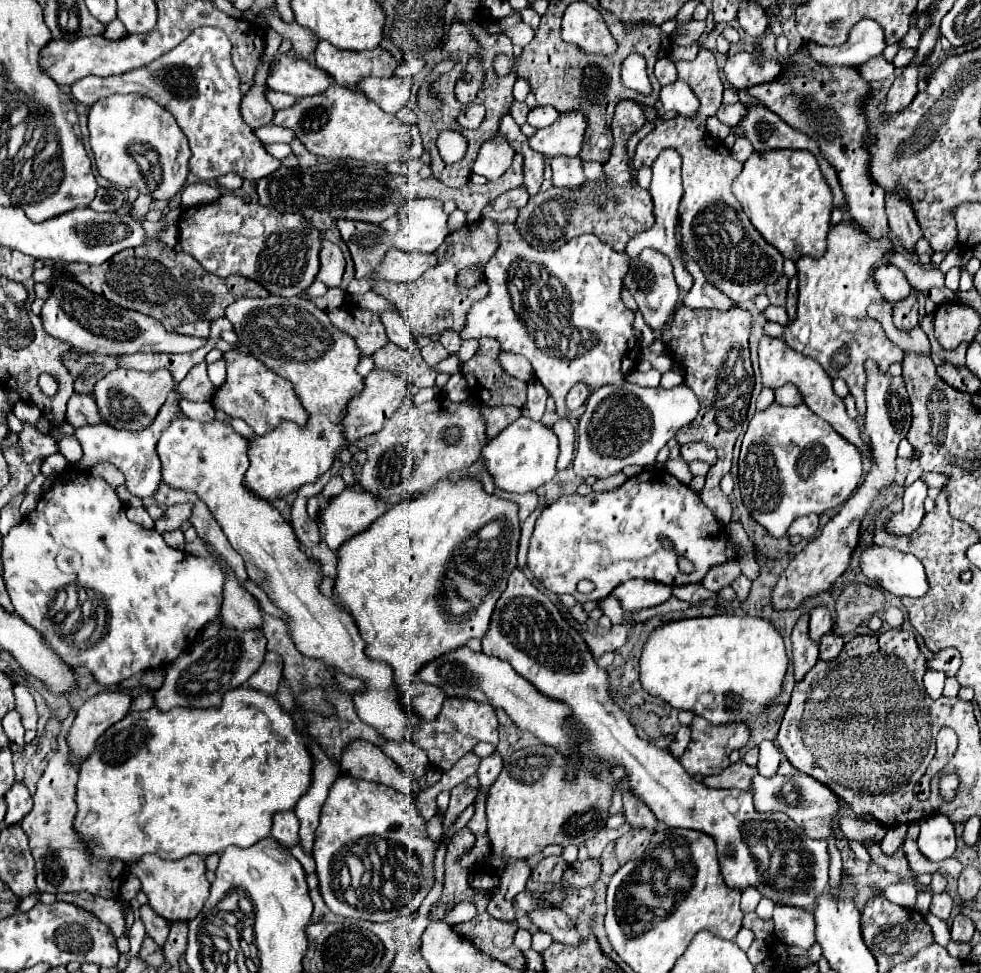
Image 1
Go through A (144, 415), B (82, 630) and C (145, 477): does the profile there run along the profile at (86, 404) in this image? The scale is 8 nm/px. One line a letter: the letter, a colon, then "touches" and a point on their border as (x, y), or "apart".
A: touches (97, 408)
B: apart
C: touches (89, 424)

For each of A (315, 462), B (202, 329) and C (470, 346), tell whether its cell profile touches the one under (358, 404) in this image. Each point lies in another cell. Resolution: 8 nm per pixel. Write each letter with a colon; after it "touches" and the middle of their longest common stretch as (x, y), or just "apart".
A: touches (346, 411)
B: apart
C: apart

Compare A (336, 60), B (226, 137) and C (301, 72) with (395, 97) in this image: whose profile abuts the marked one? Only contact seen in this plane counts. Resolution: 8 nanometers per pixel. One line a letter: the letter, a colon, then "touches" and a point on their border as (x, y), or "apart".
A: touches (373, 76)
B: apart
C: apart

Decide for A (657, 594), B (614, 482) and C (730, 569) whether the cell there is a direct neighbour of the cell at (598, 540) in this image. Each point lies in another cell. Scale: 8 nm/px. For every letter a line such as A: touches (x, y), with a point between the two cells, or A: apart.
A: touches (643, 580)
B: touches (611, 489)
C: touches (715, 565)

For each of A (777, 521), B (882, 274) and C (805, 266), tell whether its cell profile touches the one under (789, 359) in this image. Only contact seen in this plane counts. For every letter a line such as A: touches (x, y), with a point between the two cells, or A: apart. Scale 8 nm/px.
A: touches (833, 427)
B: apart
C: touches (807, 356)

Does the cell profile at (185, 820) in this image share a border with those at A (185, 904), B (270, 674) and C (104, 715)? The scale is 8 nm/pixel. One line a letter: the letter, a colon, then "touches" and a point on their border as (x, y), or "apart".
A: touches (166, 859)
B: touches (259, 690)
C: touches (119, 721)

